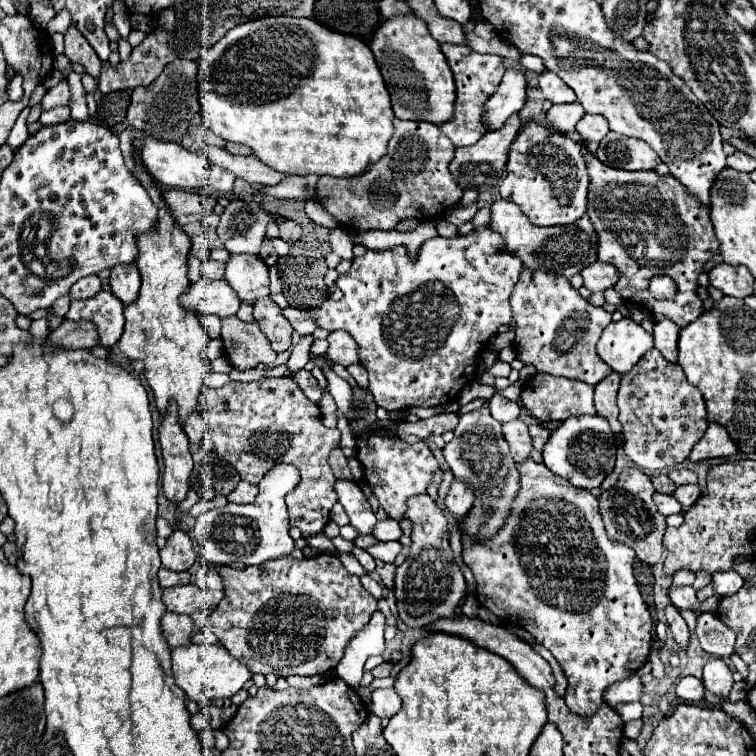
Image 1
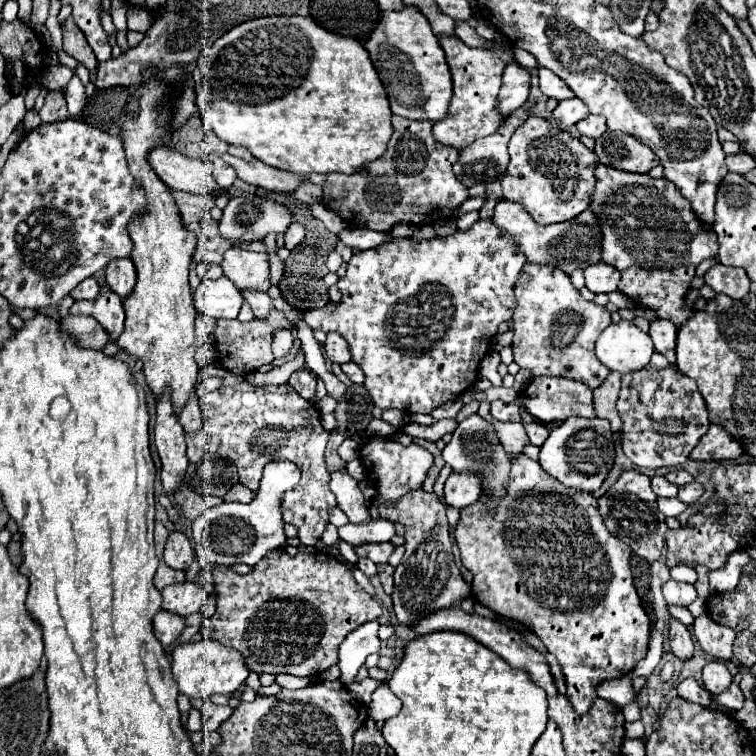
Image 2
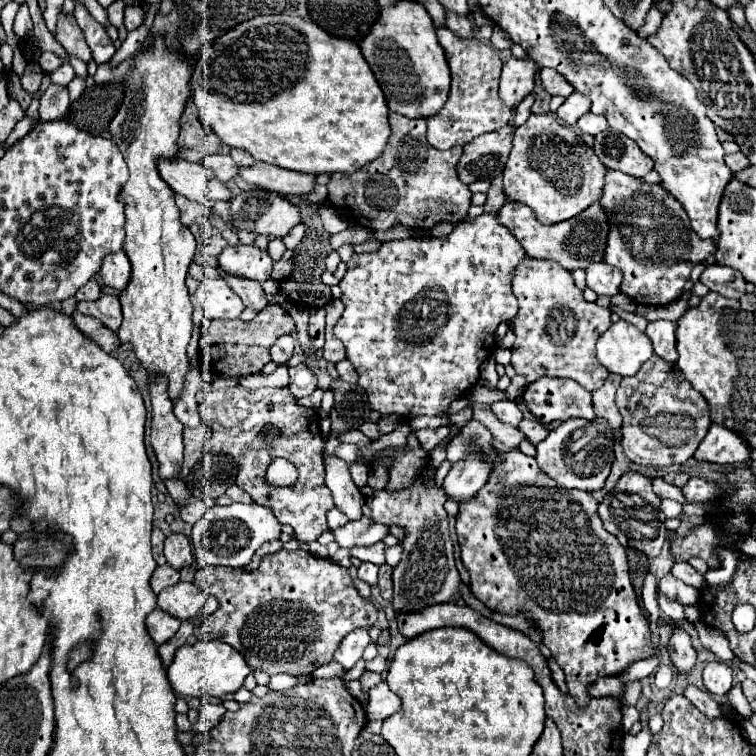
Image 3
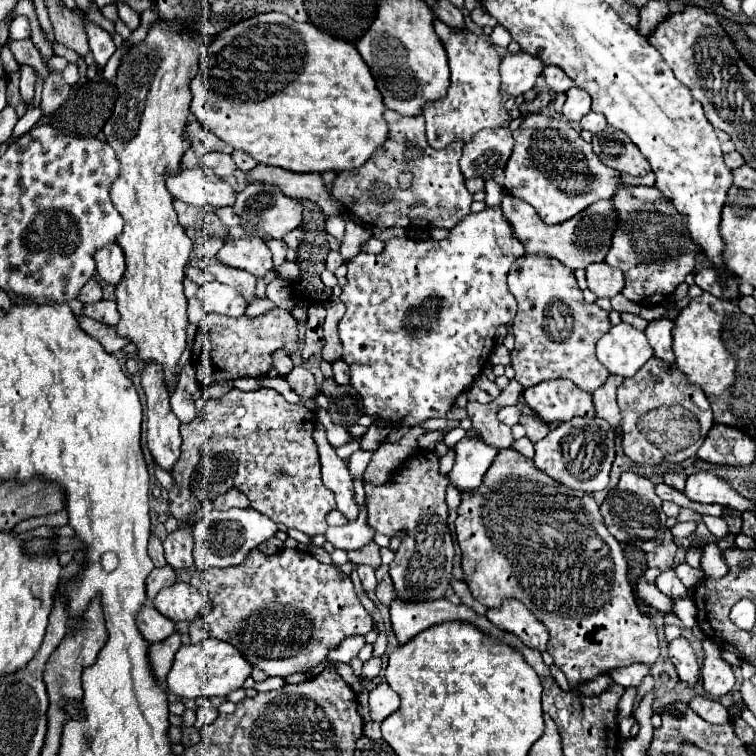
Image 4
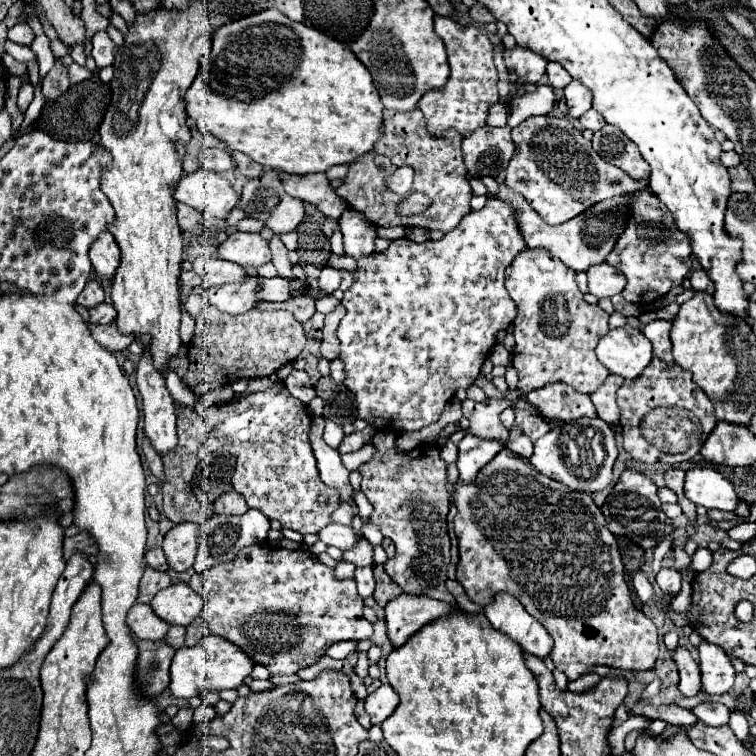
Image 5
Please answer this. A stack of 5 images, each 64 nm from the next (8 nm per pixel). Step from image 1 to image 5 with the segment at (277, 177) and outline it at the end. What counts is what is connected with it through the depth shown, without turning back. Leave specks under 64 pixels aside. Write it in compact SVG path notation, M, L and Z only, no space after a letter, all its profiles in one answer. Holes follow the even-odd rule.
M282 174L282 184L290 196L314 204L328 218L338 220L346 210L346 204L330 188L326 174L306 174L302 178L294 174Z

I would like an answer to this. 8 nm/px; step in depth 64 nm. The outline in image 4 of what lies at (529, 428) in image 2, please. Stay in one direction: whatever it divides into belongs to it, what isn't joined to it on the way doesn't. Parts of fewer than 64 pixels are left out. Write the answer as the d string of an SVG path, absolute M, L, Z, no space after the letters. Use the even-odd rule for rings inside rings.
M522 416L522 418L520 418L520 424L524 426L526 436L528 436L532 442L538 442L542 436L546 436L546 434L550 432L548 424L542 422L542 420L536 418L536 416Z

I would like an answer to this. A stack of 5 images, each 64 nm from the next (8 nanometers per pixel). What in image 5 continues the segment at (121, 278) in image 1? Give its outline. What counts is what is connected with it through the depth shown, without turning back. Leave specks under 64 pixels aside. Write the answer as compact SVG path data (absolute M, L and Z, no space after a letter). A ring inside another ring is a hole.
M102 234L90 248L92 266L94 266L96 274L102 278L112 280L112 276L118 270L118 258L120 258L120 250L118 250L118 244L114 242L112 234Z

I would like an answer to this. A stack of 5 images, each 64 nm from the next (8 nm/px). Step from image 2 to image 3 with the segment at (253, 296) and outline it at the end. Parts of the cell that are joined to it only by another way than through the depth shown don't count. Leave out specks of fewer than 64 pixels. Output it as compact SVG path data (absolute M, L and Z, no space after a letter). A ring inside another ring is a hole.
M220 270L220 276L222 276L226 282L230 282L230 288L232 288L234 292L238 292L238 296L244 300L244 306L250 306L250 308L254 308L256 312L260 312L260 310L264 310L264 308L268 306L266 294L264 294L264 290L262 290L260 284L250 282L250 280L244 280L244 278L230 276L230 274L224 274L222 270Z

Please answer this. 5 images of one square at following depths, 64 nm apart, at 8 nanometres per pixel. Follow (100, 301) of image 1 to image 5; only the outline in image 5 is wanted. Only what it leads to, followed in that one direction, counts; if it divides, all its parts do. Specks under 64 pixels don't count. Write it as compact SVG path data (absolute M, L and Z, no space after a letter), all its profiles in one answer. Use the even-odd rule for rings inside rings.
M106 302L90 308L88 312L90 312L90 322L94 322L94 324L110 324L116 318L114 306L112 304L106 304Z

